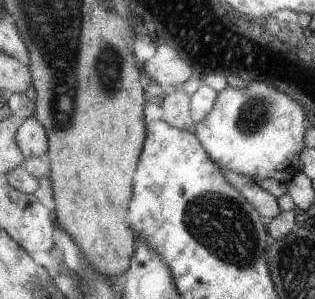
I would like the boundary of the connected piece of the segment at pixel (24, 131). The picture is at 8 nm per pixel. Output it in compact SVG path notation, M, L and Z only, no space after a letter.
M36 115L20 122L16 140L26 158L44 155L50 151L47 130Z

